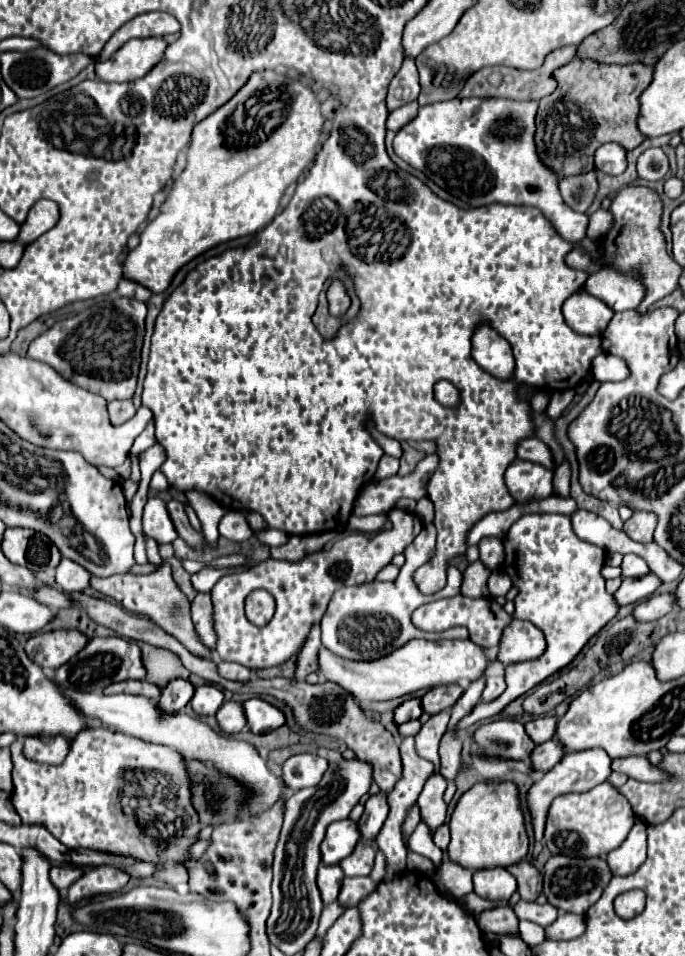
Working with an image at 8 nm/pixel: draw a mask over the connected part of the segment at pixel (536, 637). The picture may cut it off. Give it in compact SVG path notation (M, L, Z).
M512 619L512 623L506 627L502 635L498 661L508 665L508 663L538 659L544 653L544 649L546 649L546 639L536 625Z

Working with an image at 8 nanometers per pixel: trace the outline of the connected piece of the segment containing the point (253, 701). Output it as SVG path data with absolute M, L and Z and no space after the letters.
M250 697L242 705L244 705L244 715L248 721L248 727L256 735L270 733L270 731L278 729L280 725L284 725L282 711L278 711L276 707L272 707L270 703L266 703L258 697Z

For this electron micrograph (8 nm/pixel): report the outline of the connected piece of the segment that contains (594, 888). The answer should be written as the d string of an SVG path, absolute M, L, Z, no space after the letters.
M564 855L550 857L544 867L544 895L548 903L566 913L584 915L602 895L604 887L610 883L612 873L608 871L606 857L602 859L572 859Z

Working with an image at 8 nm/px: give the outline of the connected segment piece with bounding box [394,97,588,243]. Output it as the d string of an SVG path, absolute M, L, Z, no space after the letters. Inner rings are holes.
M452 99L440 101L418 109L418 115L404 125L394 137L394 151L400 159L404 159L414 169L420 169L432 179L438 187L446 189L450 195L462 199L470 207L484 207L492 203L504 205L532 205L538 207L556 233L568 243L580 243L586 237L588 215L576 213L570 209L564 199L560 199L558 191L558 177L552 175L538 159L536 145L534 145L534 115L538 103L536 101L508 101L508 99Z

